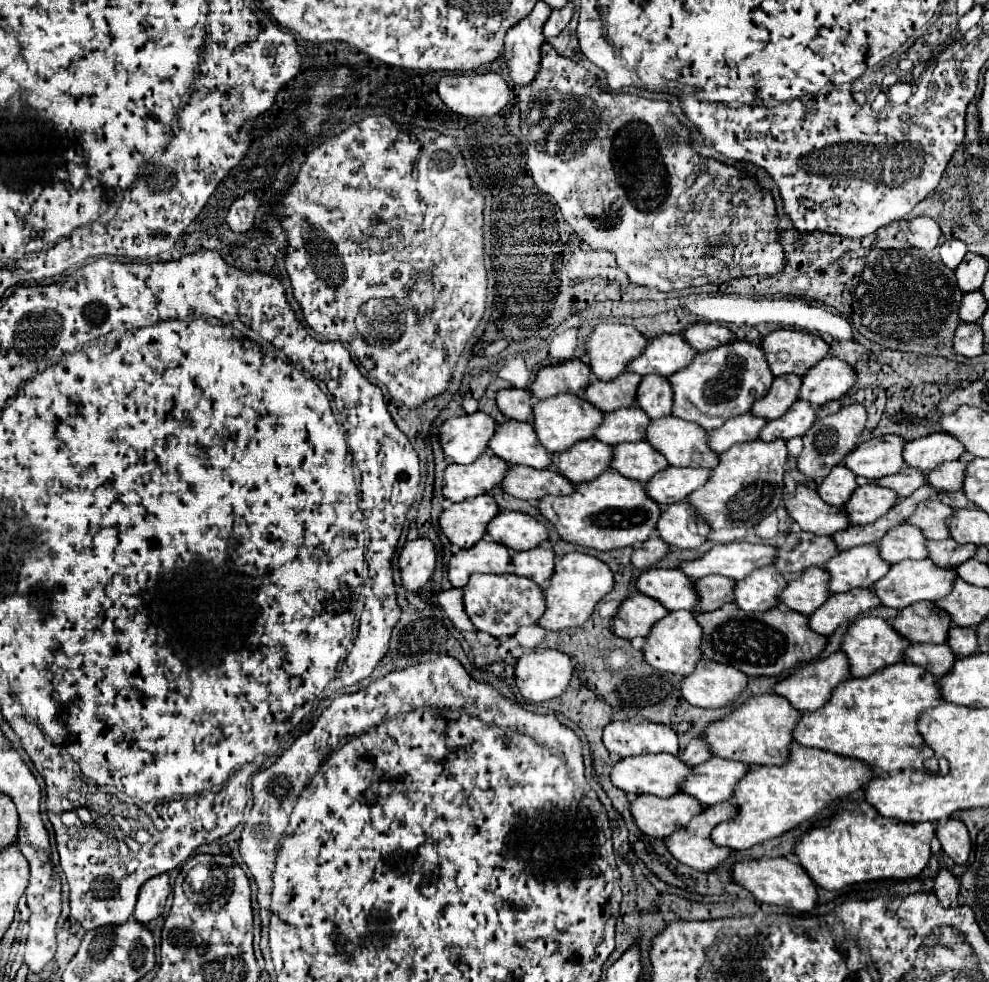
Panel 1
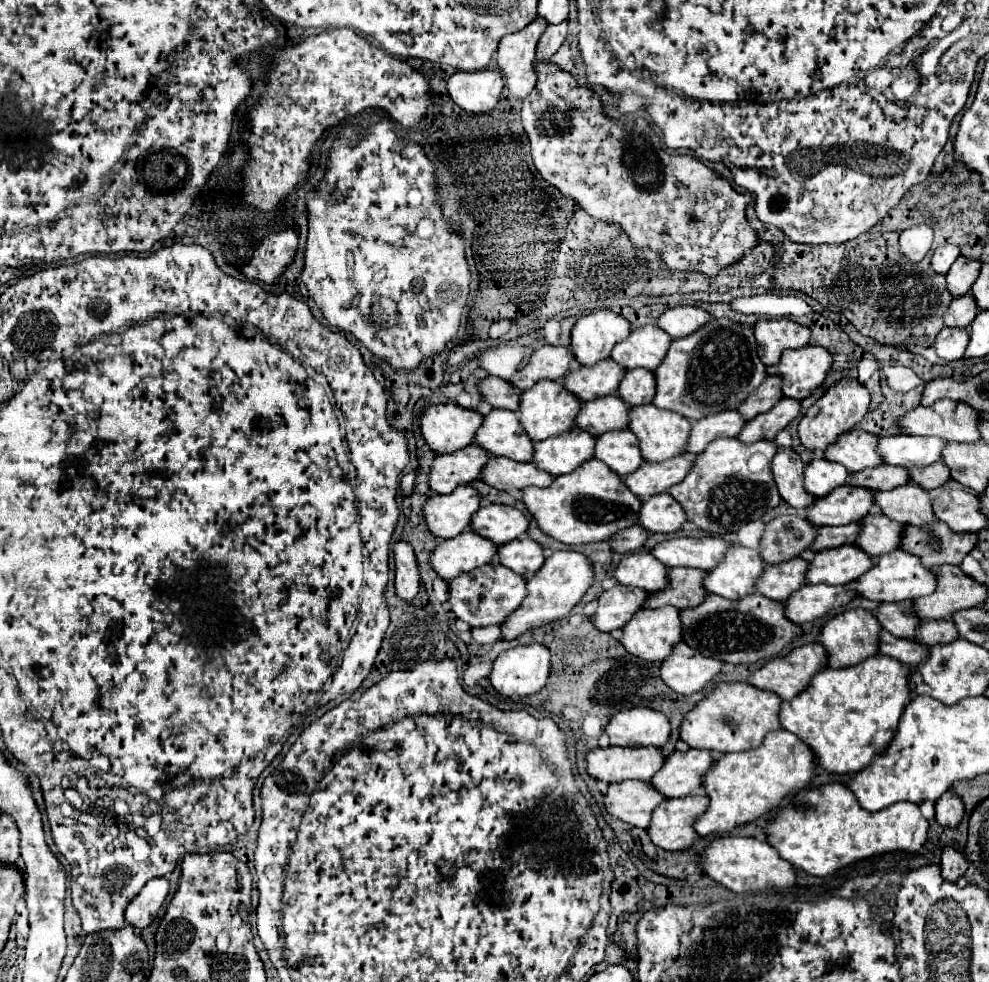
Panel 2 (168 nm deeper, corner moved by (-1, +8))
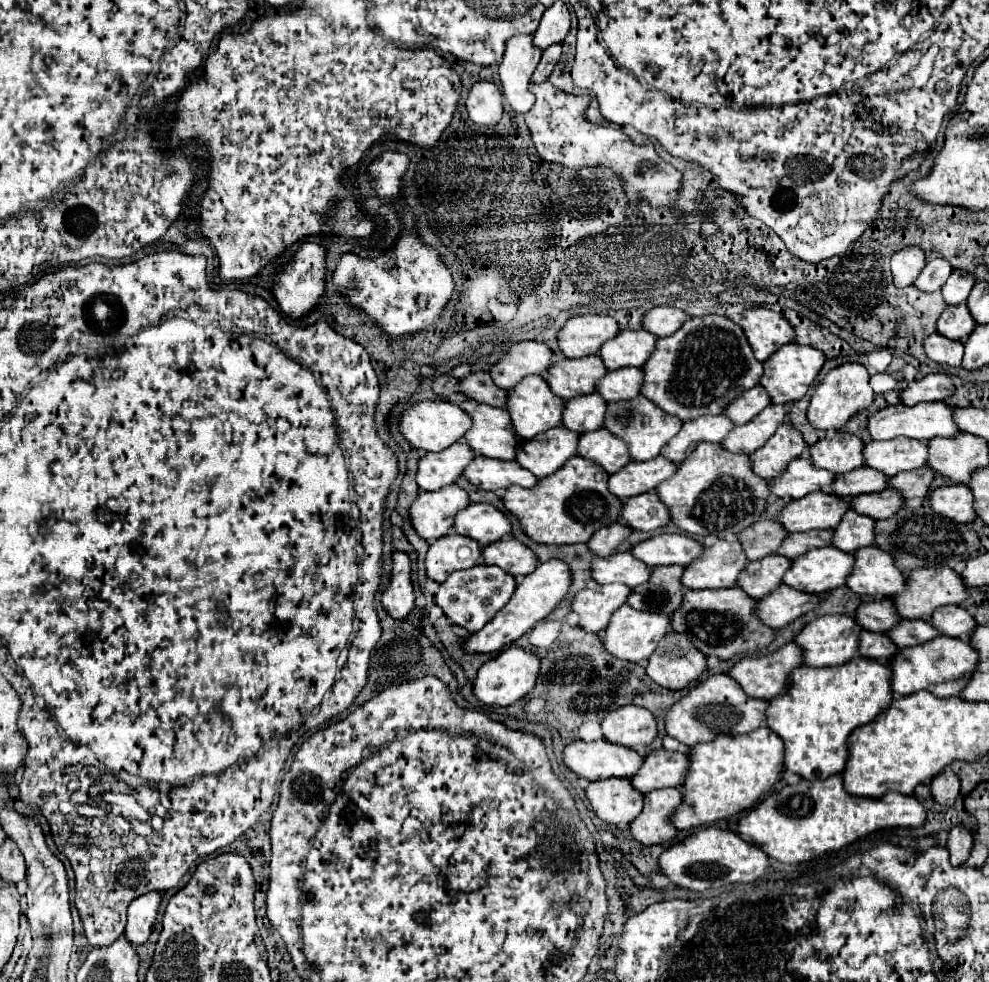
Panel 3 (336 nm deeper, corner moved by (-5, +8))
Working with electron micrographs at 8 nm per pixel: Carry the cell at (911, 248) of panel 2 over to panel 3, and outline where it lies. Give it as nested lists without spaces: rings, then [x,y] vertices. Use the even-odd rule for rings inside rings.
[[[918,245],[904,247],[892,255],[892,277],[896,287],[906,287],[916,281],[920,271],[926,267],[924,249]]]

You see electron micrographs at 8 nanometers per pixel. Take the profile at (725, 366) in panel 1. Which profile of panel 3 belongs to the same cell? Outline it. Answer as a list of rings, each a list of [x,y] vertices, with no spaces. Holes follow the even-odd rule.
[[[724,315],[688,319],[674,335],[658,339],[652,357],[642,369],[642,395],[682,421],[722,413],[732,399],[756,387],[760,375],[764,375],[762,363],[754,357],[744,329]]]

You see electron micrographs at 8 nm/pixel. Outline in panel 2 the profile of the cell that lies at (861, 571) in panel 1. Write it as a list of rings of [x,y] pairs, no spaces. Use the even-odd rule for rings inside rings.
[[[854,545],[834,547],[820,551],[808,563],[804,579],[806,583],[826,583],[826,585],[846,585],[856,581],[872,567],[872,557],[858,551]]]

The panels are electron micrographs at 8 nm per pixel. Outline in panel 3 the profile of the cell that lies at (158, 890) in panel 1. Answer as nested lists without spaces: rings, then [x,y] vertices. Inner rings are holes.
[[[152,891],[142,897],[136,897],[128,905],[128,925],[124,935],[132,945],[140,945],[150,937],[160,909],[160,901],[162,901],[162,893]]]

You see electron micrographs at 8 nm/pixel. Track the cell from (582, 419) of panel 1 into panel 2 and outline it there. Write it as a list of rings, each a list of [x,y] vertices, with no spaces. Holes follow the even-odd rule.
[[[540,379],[534,387],[520,395],[518,419],[532,441],[542,441],[548,437],[562,435],[562,431],[568,431],[568,427],[572,427],[572,415],[576,413],[576,405],[580,405],[580,401],[572,397],[572,393],[566,393],[562,383]]]

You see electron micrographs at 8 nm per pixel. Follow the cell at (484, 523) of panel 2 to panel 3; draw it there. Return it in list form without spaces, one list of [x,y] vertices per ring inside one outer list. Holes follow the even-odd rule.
[[[474,503],[456,515],[454,531],[476,539],[480,545],[490,545],[508,535],[512,531],[512,523],[496,507],[488,503]]]

